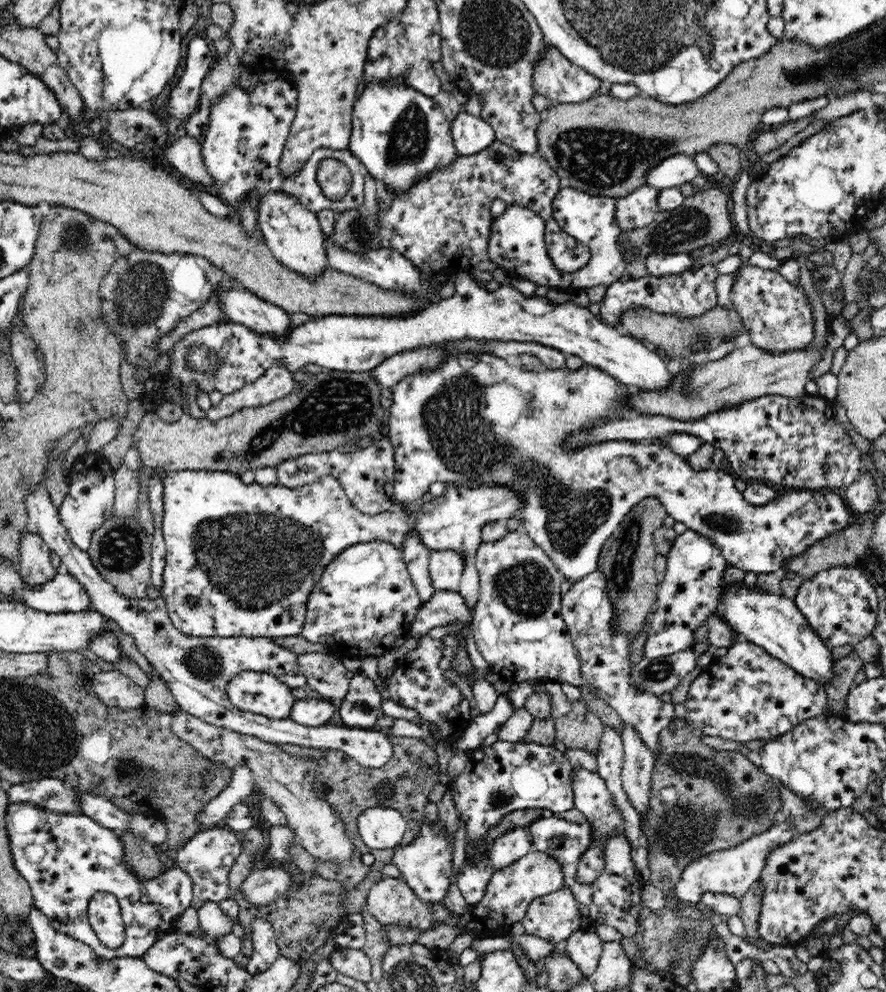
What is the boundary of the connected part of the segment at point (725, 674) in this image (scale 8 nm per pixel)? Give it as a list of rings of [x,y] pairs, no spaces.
[[[740,636],[723,658],[713,658],[691,682],[683,704],[686,718],[704,735],[744,743],[772,739],[792,730],[797,724],[827,712],[827,701],[822,683],[798,674],[767,650]]]

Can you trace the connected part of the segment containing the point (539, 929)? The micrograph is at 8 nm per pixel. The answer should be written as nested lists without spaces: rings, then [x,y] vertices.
[[[564,886],[560,891],[536,897],[521,923],[526,934],[556,944],[567,940],[589,919],[589,911],[580,906],[573,893]]]

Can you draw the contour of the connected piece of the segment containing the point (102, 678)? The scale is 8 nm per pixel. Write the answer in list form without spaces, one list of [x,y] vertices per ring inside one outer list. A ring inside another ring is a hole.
[[[116,669],[98,670],[90,679],[91,690],[110,710],[132,710],[145,705],[144,689]]]

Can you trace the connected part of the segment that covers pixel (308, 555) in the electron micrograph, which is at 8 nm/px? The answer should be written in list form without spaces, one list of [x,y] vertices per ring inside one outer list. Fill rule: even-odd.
[[[181,470],[178,472],[169,472],[162,477],[163,479],[163,519],[162,519],[162,534],[166,544],[166,564],[163,570],[163,584],[159,588],[160,596],[166,601],[169,617],[172,619],[173,625],[183,632],[191,636],[198,637],[250,637],[260,638],[267,637],[283,638],[290,636],[301,635],[301,630],[304,626],[304,621],[307,615],[307,600],[311,595],[312,587],[324,572],[325,566],[337,555],[340,554],[348,546],[355,545],[359,542],[384,541],[394,544],[398,548],[403,547],[405,536],[408,533],[418,533],[424,545],[431,551],[438,550],[455,550],[461,556],[465,556],[465,567],[463,575],[459,581],[459,589],[457,590],[464,599],[465,605],[473,611],[478,603],[479,596],[479,574],[476,571],[476,550],[481,545],[481,528],[491,522],[505,521],[519,514],[519,508],[522,505],[522,499],[512,491],[511,488],[505,486],[487,486],[456,484],[447,485],[445,492],[438,498],[433,498],[430,502],[421,506],[419,511],[406,512],[402,507],[394,505],[386,512],[380,514],[364,514],[357,508],[354,508],[342,488],[339,480],[333,476],[326,474],[318,478],[312,484],[298,486],[298,488],[286,488],[285,486],[268,485],[262,486],[256,482],[245,484],[240,475],[230,472],[209,471],[209,470]],[[190,598],[196,598],[197,603],[192,603]]]

